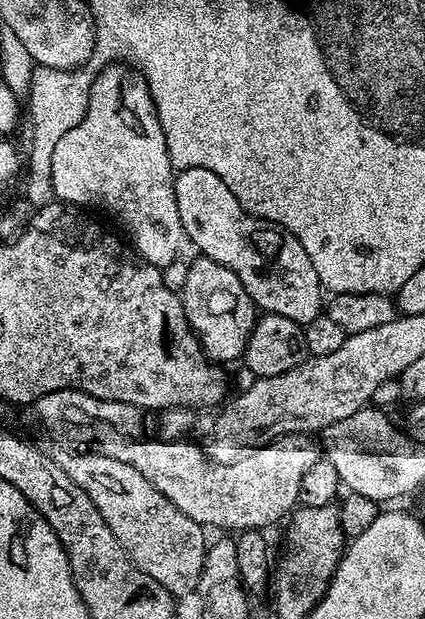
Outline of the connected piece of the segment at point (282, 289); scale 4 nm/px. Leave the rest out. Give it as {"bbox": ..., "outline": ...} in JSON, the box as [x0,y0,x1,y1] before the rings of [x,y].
{"bbox":[174,168,324,325],"outline":[[[186,168],[179,171],[175,175],[176,183],[174,184],[174,196],[178,200],[178,216],[182,216],[182,228],[184,229],[185,239],[190,243],[193,242],[197,246],[199,253],[205,258],[214,260],[218,264],[222,264],[226,268],[230,268],[230,272],[234,272],[234,276],[238,276],[238,280],[242,280],[242,288],[246,288],[246,292],[252,297],[252,302],[265,314],[277,314],[280,317],[286,317],[298,324],[304,325],[323,311],[324,308],[324,289],[318,280],[317,273],[310,264],[310,256],[302,247],[301,242],[289,230],[282,230],[274,222],[267,222],[264,218],[256,218],[251,212],[244,209],[244,205],[234,196],[234,192],[230,192],[230,188],[226,188],[226,184],[222,184],[222,180],[218,176],[214,176],[214,172],[210,172],[210,168]]]}

